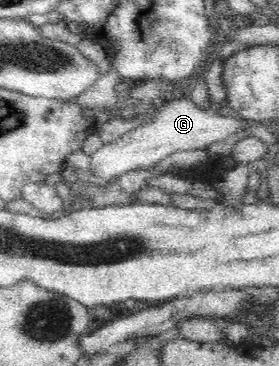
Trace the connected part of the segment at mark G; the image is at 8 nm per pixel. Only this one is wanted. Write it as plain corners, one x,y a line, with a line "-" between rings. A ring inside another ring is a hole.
190,98
160,101
155,112
155,119
111,144
104,144
101,149
89,155
90,173
95,177
110,180
134,168
148,168
157,165
169,155
182,151
204,150
213,143
225,141
241,131
249,133
246,122
221,116
213,111
201,109

